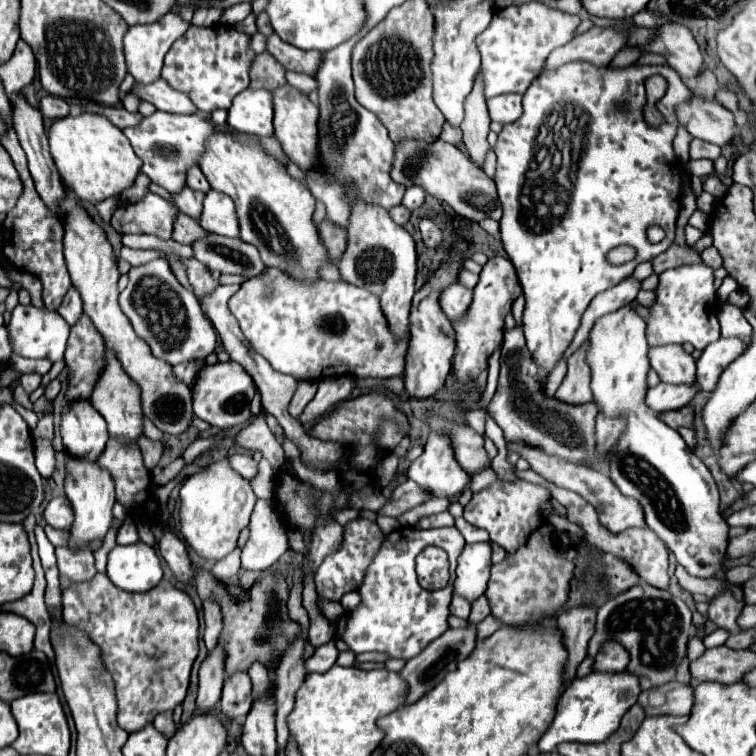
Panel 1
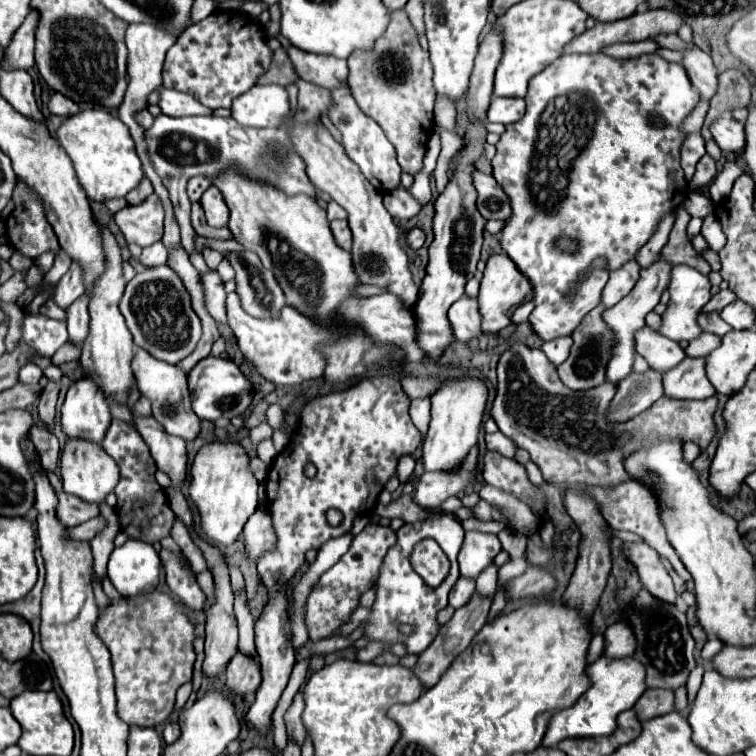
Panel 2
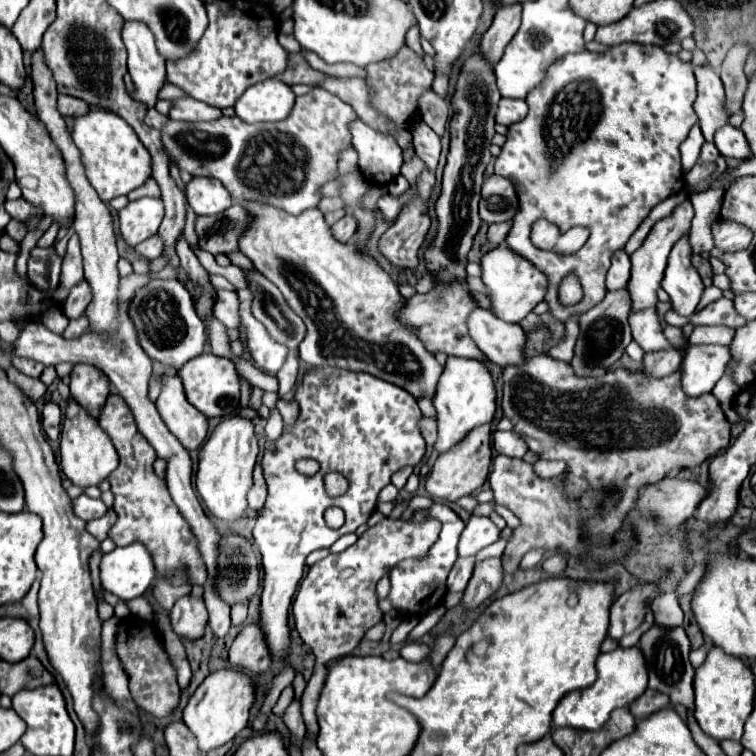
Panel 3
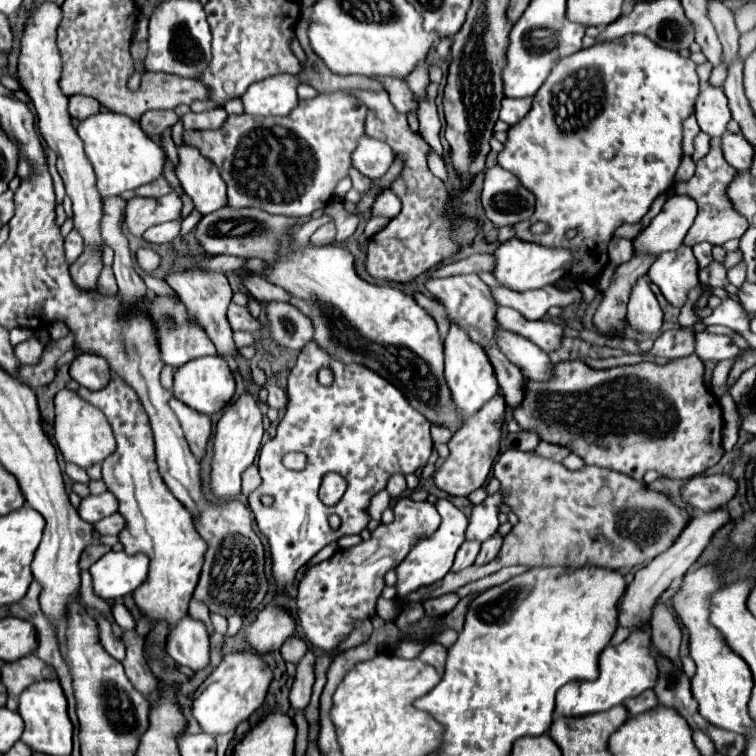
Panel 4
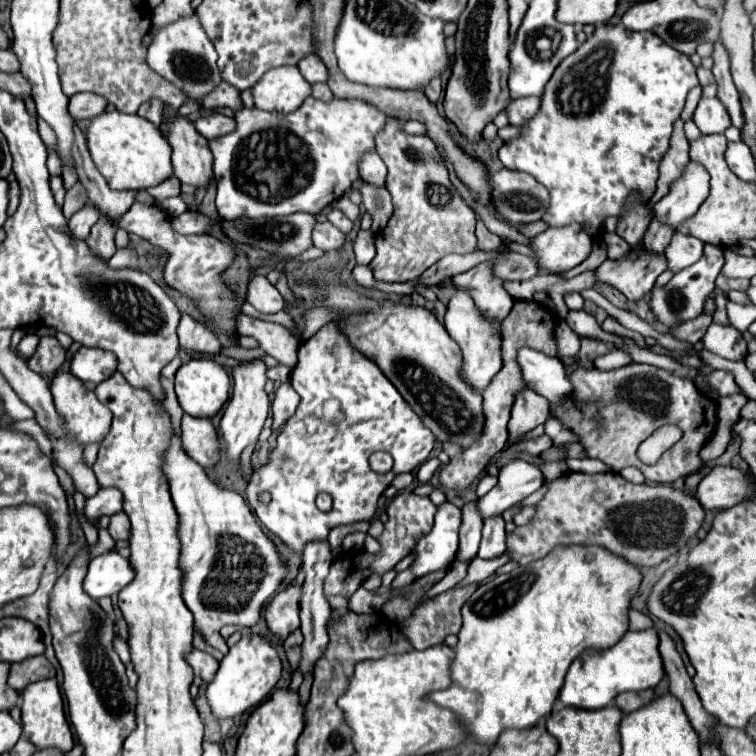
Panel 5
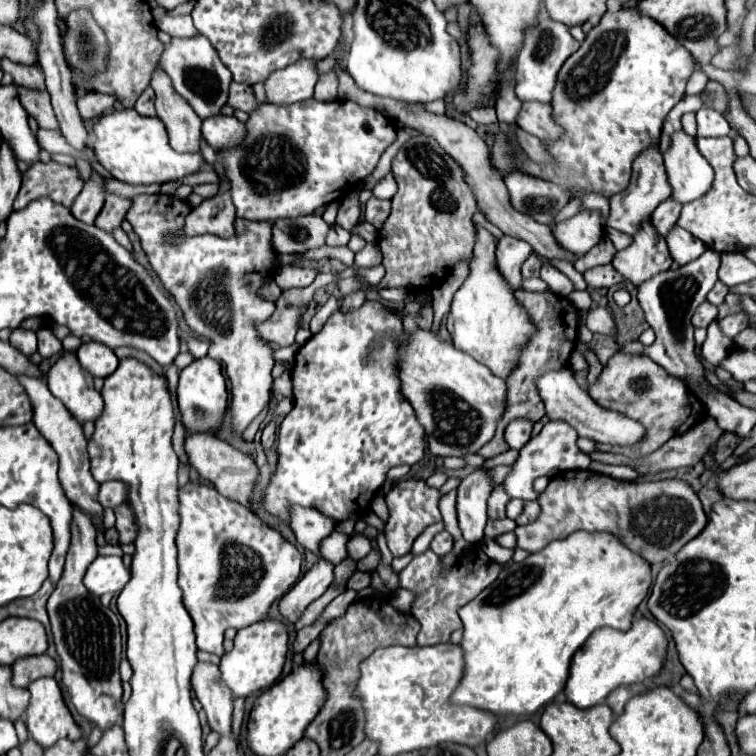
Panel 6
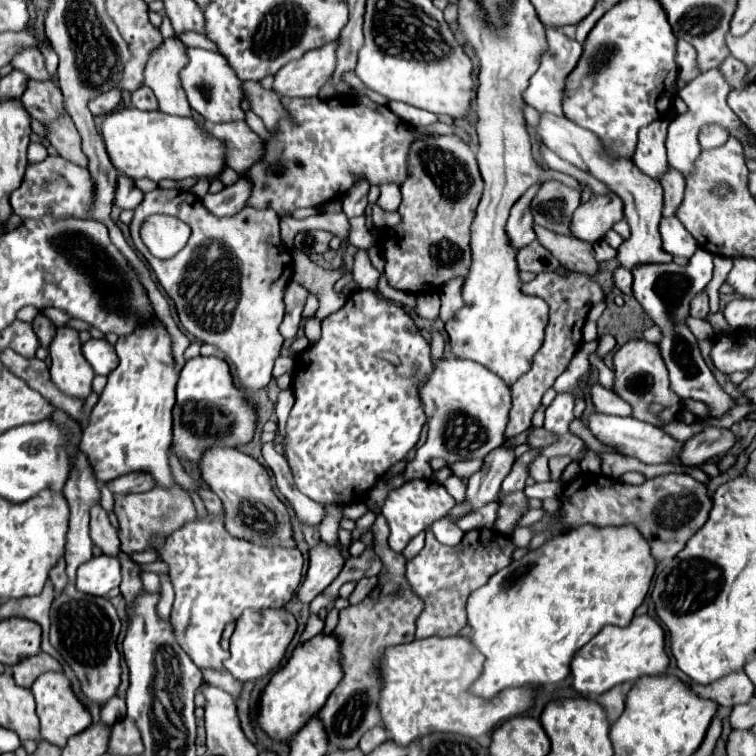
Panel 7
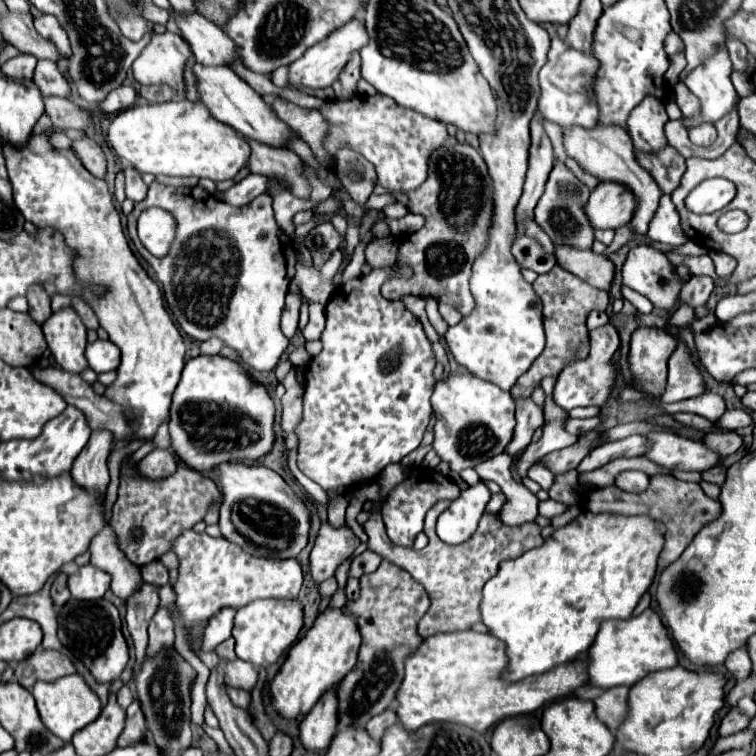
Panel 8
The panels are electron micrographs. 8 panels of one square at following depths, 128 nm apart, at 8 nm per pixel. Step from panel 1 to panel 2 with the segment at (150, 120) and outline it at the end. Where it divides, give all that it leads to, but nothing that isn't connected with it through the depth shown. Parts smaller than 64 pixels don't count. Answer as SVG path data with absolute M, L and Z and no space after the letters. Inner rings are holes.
M160 114L154 118L152 128L144 132L146 144L148 144L148 158L156 174L162 178L164 186L170 192L170 200L174 204L174 214L182 230L182 246L190 254L194 252L194 228L190 226L190 198L186 196L186 182L192 176L208 176L212 178L224 164L240 164L248 176L256 180L264 180L268 184L276 184L278 188L284 188L288 194L304 192L308 196L314 196L314 186L308 180L304 172L304 162L300 156L296 156L286 126L280 126L276 130L264 128L244 128L236 124L232 118L216 118L216 116L184 116L184 118L170 118L166 114Z

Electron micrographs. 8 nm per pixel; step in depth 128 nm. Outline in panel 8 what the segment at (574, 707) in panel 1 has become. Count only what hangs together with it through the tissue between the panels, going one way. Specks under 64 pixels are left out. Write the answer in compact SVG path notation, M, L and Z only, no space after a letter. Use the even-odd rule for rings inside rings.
M648 608L640 616L632 616L628 620L606 620L600 626L596 640L588 650L588 682L604 690L622 684L632 686L646 674L674 668L676 664L678 658L672 640L668 638L660 616L652 608Z

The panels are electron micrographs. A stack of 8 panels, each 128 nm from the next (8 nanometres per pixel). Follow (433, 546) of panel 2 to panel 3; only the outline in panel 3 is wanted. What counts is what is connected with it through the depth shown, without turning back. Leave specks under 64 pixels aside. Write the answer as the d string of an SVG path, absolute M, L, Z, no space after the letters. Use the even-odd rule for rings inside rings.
M384 518L380 524L368 528L354 546L340 554L330 554L328 558L310 566L308 574L300 582L296 600L292 604L296 630L304 644L308 644L316 656L314 674L304 690L302 696L302 720L306 724L306 732L312 738L318 736L318 722L316 722L316 700L320 696L322 682L326 678L326 664L334 658L342 658L350 654L356 644L362 640L364 632L374 624L382 622L382 612L376 600L376 582L390 572L400 560L406 558L426 558L432 544L436 544L440 534L438 520L426 520L424 524L404 522ZM392 530L392 538L390 538ZM392 564L392 566L390 566Z

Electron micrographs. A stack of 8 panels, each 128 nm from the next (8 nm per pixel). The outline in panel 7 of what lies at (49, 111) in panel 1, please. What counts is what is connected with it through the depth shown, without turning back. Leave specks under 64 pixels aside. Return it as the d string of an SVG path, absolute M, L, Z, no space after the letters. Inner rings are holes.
M114 88L114 90L108 90L102 96L96 96L94 100L90 100L88 108L94 116L102 116L102 114L114 112L118 108L118 104L120 104L120 90Z

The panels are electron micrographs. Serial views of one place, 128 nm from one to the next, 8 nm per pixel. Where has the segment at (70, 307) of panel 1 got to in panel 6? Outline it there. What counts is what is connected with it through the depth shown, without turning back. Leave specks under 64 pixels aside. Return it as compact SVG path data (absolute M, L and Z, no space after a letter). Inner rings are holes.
M92 172L90 182L84 184L82 192L72 204L72 216L84 224L94 224L98 212L102 210L104 204L104 192L100 192L100 180L96 180L96 172Z

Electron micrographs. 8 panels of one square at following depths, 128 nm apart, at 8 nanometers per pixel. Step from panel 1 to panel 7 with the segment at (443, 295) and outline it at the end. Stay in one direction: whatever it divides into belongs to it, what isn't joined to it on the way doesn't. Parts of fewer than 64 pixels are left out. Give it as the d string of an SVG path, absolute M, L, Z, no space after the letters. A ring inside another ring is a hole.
M592 412L584 416L584 422L588 430L606 446L614 448L620 454L634 456L646 464L662 464L662 462L676 462L676 454L680 450L680 442L672 440L662 428L656 428L652 424L644 424L632 416L610 416L610 414L600 414Z

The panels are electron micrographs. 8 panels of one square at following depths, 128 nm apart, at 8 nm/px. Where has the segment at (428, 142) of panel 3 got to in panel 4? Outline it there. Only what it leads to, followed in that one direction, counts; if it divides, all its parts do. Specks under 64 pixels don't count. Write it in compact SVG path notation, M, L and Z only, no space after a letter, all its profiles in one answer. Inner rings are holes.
M430 148L430 154L428 154L428 166L430 166L430 170L432 170L438 178L446 180L446 166L444 166L444 162L442 162L442 156L440 156L436 150L432 150L432 148Z

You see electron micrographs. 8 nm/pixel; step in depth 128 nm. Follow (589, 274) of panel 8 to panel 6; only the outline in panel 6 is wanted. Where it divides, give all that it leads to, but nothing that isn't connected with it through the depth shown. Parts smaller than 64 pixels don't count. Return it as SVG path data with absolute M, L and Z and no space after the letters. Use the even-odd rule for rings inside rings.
M334 68L334 72L338 74L338 98L342 100L352 100L364 108L374 108L378 110L380 114L384 114L386 118L390 118L394 124L398 126L406 126L406 128L414 128L418 132L422 132L424 136L430 136L432 140L436 140L440 144L440 148L456 162L460 164L460 168L466 172L466 182L468 186L472 188L474 192L474 198L478 202L478 208L480 212L492 222L496 224L504 234L508 236L514 236L514 238L520 238L520 240L526 240L534 252L538 252L540 256L544 258L566 258L564 252L560 252L560 248L556 248L556 240L552 240L552 232L550 232L550 226L546 224L540 224L528 216L524 216L522 212L516 212L512 206L510 206L510 200L508 200L508 190L502 182L502 176L498 174L498 170L494 168L492 164L492 156L490 156L490 150L486 146L486 142L472 130L468 128L466 124L454 120L454 118L448 118L446 114L432 114L428 112L422 104L408 104L408 102L400 102L400 100L394 100L394 98L382 98L382 96L376 96L376 94L370 94L370 92L364 92L360 90L352 76L344 70L338 70Z

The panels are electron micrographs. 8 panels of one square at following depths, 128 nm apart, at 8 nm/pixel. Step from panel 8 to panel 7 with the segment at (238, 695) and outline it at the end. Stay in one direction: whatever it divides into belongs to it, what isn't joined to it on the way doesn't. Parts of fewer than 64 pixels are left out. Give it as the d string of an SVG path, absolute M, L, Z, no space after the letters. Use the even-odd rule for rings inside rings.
M202 668L204 680L210 684L218 684L220 688L224 688L226 692L232 692L232 696L236 698L240 694L242 684L238 680L234 680L234 676L228 670L212 670L212 668Z

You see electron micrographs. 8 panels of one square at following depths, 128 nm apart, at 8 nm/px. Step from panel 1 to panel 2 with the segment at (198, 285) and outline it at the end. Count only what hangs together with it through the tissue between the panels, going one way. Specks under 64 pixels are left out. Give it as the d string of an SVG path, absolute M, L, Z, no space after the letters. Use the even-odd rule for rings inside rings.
M218 272L200 274L200 280L202 280L202 288L204 288L206 310L218 324L226 324L226 308L224 308L226 292L224 292L224 284L222 284Z

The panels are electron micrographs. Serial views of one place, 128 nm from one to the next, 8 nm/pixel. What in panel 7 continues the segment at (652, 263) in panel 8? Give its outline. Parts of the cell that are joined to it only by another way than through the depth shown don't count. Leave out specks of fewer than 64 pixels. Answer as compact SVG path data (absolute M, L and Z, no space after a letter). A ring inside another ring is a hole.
M698 248L696 254L690 258L688 266L678 266L674 262L670 264L644 264L644 268L636 268L634 274L634 296L642 304L644 312L652 318L654 326L660 328L662 340L658 342L662 360L668 368L670 374L670 384L672 390L682 398L682 400L698 400L704 402L710 410L712 418L722 418L726 416L736 404L736 400L722 390L722 386L716 382L714 374L706 366L698 342L694 334L690 332L686 318L690 316L690 302L708 286L712 280L712 270L714 270L714 254Z

